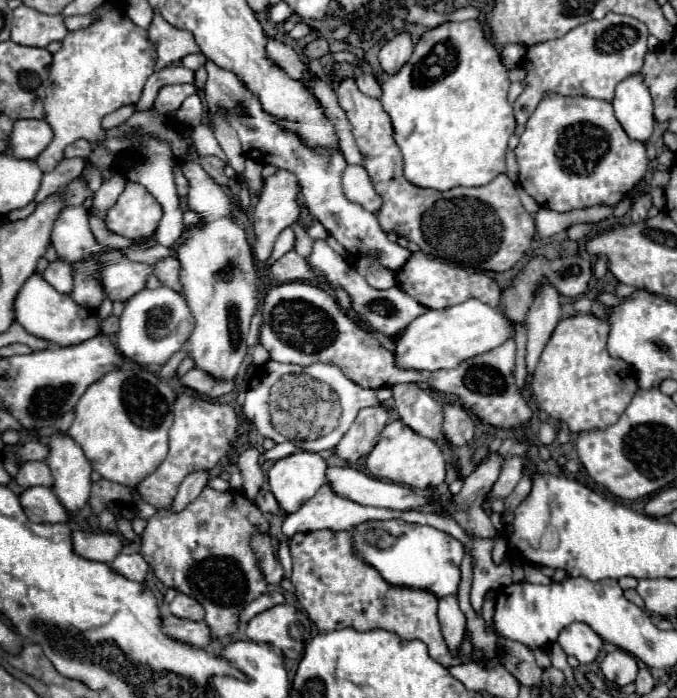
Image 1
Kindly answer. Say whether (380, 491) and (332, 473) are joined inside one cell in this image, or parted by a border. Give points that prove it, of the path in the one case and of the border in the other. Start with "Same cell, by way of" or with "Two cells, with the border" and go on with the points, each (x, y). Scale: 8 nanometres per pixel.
Same cell, by way of (356, 484)

